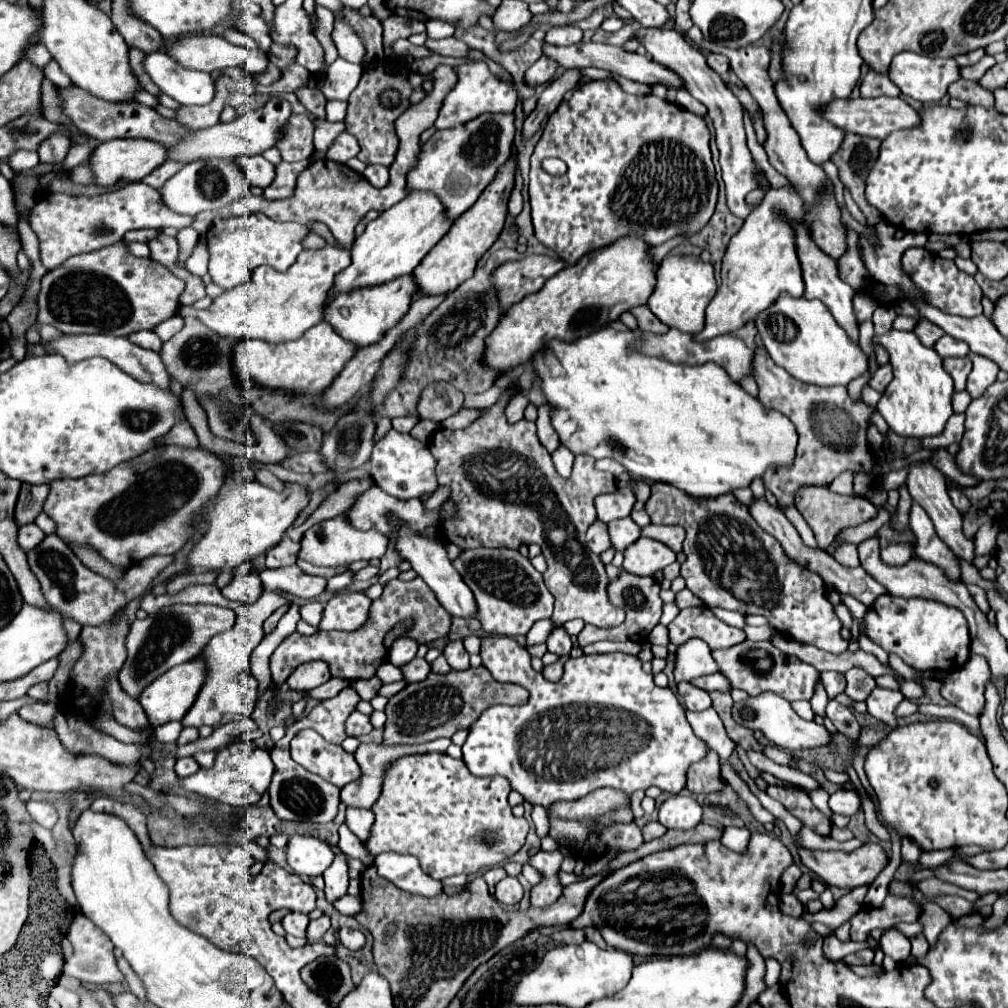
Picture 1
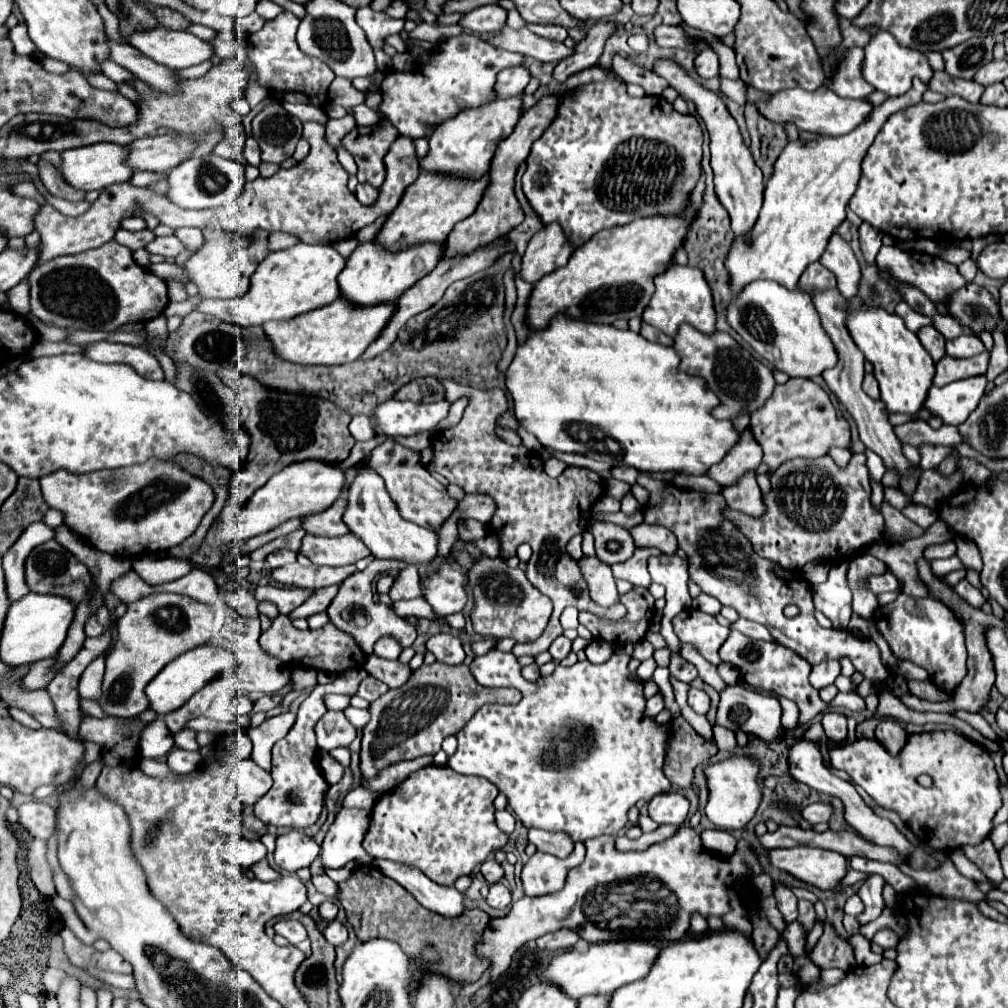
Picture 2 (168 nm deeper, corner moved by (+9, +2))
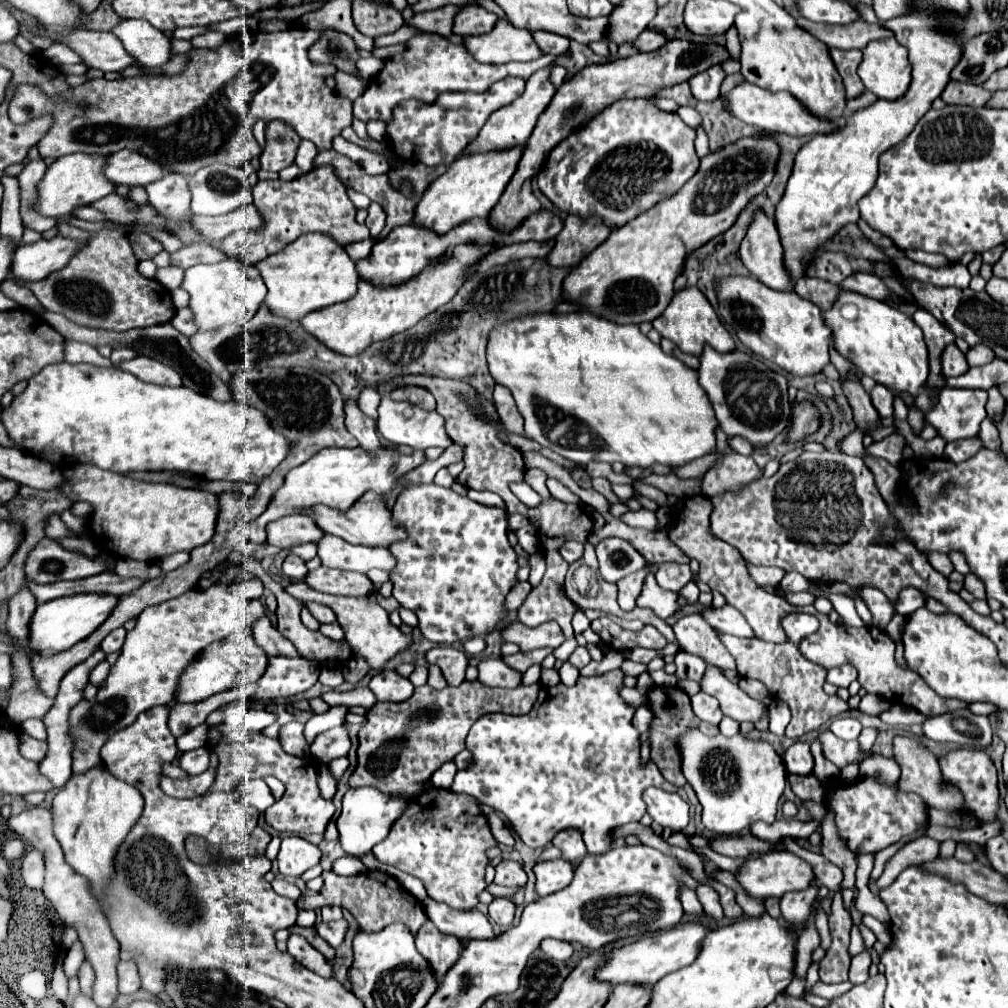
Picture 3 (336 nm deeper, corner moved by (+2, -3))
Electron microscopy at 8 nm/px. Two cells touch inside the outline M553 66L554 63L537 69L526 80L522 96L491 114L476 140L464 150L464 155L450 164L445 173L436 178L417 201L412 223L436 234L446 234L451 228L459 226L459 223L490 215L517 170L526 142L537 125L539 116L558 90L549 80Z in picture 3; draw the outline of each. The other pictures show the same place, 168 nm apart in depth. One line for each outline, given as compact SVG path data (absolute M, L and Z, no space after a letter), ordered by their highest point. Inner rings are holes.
M554 63L548 64L546 68L537 69L528 80L526 80L526 88L523 95L516 98L515 101L510 102L507 106L503 106L491 114L489 120L481 128L476 140L473 140L469 146L464 150L464 154L471 154L473 152L489 152L497 150L505 150L505 148L513 148L521 143L526 143L531 136L539 116L550 104L553 96L557 92L557 88L549 80L551 76L551 69Z
M526 143L513 148L489 152L473 152L461 155L447 167L445 173L428 186L417 201L412 223L427 228L436 234L448 230L475 217L488 217L499 202L505 187L509 184L517 165L523 157Z

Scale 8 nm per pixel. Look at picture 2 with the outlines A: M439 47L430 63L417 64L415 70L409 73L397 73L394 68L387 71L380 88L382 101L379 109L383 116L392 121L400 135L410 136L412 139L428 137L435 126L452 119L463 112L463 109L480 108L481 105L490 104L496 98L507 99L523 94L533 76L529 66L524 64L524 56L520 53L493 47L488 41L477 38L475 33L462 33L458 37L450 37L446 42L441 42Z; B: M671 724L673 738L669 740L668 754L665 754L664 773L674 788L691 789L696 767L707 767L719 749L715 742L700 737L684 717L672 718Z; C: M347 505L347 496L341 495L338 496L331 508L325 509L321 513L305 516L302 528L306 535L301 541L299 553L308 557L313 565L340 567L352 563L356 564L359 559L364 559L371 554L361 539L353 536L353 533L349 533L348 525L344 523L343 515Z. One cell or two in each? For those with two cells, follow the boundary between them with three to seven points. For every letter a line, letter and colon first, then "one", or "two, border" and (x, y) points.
A: two, border (523, 63), (508, 66), (496, 76), (494, 89), (497, 97)
B: one
C: two, border (348, 533), (339, 536), (306, 534)

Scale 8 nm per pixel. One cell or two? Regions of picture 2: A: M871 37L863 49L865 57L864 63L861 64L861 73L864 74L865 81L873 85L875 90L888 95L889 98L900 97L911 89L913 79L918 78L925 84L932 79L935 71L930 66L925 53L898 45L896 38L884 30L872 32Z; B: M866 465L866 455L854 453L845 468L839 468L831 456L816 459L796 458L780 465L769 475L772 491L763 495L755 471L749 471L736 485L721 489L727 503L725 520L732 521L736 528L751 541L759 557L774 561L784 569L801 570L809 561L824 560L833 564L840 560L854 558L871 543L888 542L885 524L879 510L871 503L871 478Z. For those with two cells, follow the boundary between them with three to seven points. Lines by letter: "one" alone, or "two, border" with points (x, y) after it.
A: one
B: two, border (763, 495), (765, 509), (758, 517), (750, 516), (729, 507), (727, 508)

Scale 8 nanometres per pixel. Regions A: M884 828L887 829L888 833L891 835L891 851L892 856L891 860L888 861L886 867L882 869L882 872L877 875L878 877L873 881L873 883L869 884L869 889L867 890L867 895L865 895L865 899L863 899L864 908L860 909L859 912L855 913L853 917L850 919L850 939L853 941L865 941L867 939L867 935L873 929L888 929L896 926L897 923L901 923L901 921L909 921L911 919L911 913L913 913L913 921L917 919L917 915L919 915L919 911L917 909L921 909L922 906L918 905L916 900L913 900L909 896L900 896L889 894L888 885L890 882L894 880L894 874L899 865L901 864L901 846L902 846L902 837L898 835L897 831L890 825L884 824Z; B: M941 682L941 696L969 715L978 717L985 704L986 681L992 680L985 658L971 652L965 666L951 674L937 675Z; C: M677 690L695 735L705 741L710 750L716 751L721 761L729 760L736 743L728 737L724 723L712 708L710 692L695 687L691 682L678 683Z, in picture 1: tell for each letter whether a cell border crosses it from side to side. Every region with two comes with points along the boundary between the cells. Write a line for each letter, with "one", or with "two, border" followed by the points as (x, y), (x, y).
A: two, border (888, 893), (879, 906), (865, 906)
B: one
C: two, border (684, 708), (693, 711), (711, 708)

